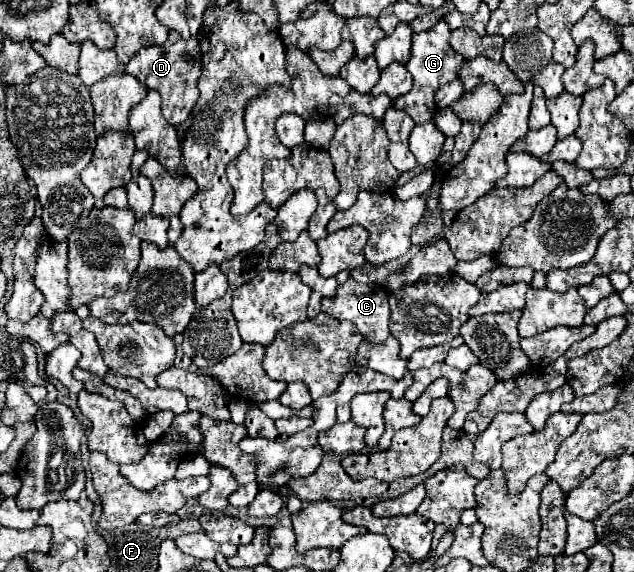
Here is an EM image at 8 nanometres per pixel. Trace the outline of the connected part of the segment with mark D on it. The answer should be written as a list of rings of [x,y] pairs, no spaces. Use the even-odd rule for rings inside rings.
[[[171,31],[167,41],[159,47],[145,47],[141,49],[127,65],[125,65],[125,73],[135,75],[145,87],[159,91],[161,95],[161,111],[163,117],[171,123],[171,125],[183,125],[185,119],[189,117],[191,109],[195,107],[197,99],[199,99],[199,89],[197,89],[197,79],[201,73],[201,53],[199,53],[199,43],[195,37],[191,39],[181,39],[179,33]],[[185,55],[193,55],[195,63],[185,61]]]

